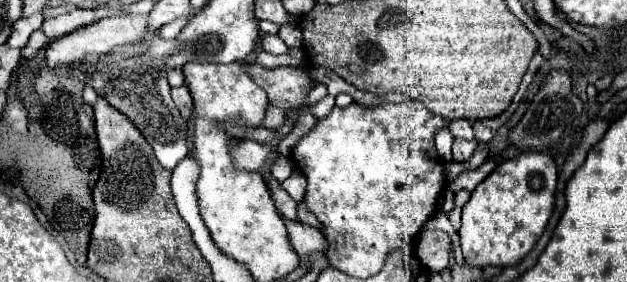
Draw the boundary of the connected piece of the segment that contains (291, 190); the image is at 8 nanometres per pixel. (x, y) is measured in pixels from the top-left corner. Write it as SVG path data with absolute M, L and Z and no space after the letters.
M294 170L294 174L292 174L286 182L282 182L282 188L284 188L296 202L300 202L300 200L304 198L304 192L306 192L306 178L304 178L304 174L302 174L300 170Z

